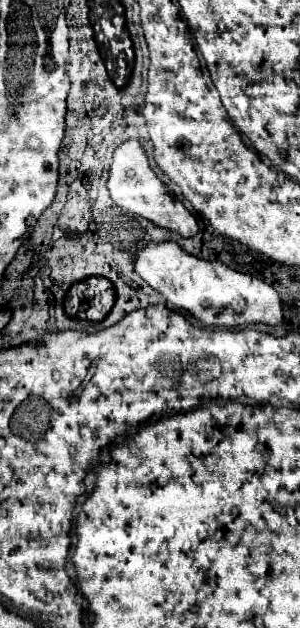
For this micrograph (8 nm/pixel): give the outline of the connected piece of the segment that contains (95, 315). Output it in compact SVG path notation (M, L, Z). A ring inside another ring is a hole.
M89 277L71 285L63 299L67 317L79 321L103 321L115 303L115 287L105 277Z

